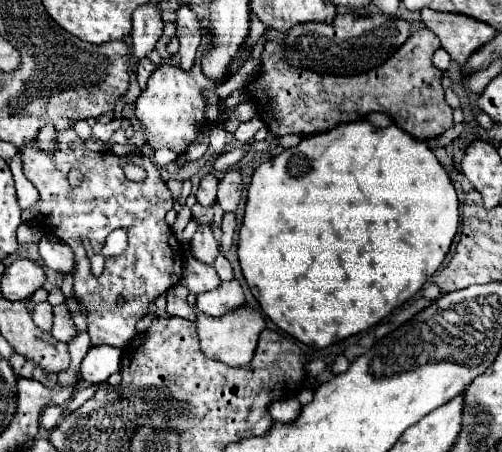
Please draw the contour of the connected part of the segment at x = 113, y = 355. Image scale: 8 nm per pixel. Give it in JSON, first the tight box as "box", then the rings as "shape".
{"box":[81,345,123,383],"shape":[[[109,345],[89,347],[81,363],[81,379],[87,383],[105,383],[109,375],[121,371],[123,351]]]}

